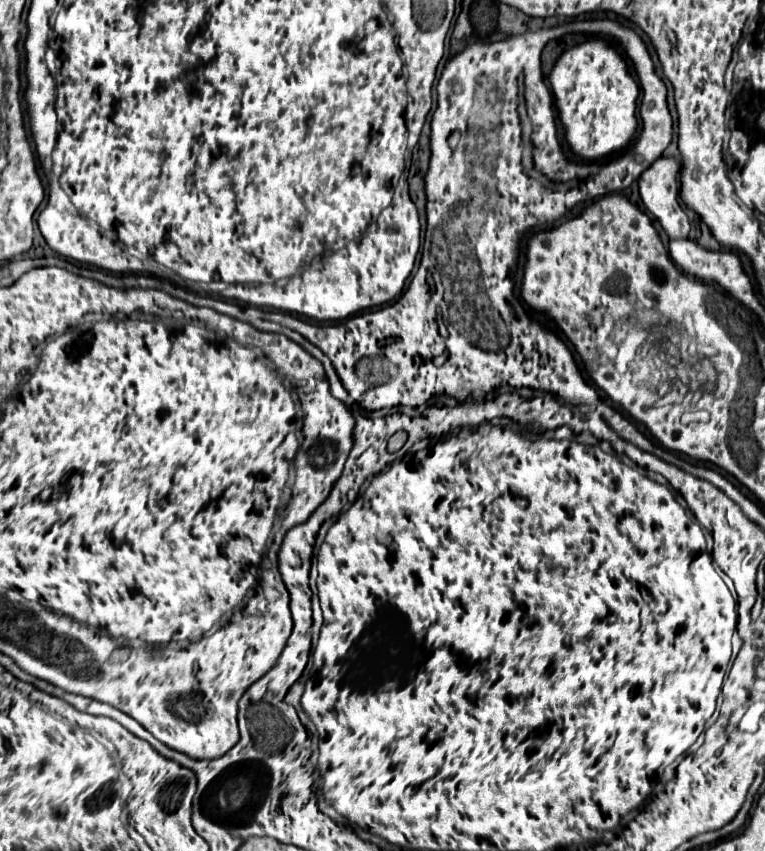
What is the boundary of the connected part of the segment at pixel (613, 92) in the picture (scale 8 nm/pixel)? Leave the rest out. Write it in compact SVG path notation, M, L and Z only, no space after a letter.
M597 38L565 50L549 72L549 86L565 142L577 158L609 158L635 136L640 87L629 74L625 58L609 42Z

